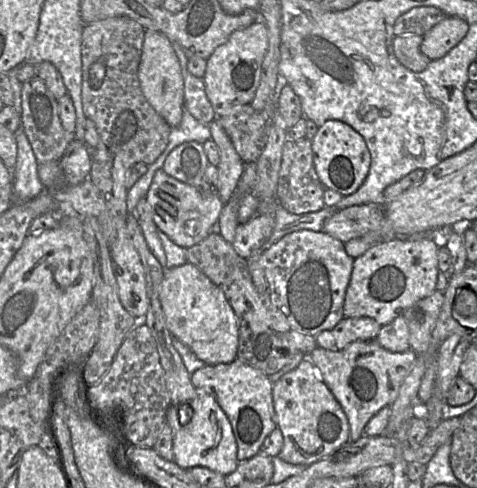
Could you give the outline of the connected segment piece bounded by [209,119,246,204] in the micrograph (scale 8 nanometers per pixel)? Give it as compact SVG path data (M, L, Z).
M215 119L210 124L211 140L220 151L218 169L218 195L223 203L227 203L236 191L246 163L235 150L229 136Z

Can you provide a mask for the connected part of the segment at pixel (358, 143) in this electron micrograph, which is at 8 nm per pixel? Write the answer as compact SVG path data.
M331 119L318 127L311 142L314 167L324 187L343 196L357 191L366 179L371 164L371 155L363 136L347 123Z

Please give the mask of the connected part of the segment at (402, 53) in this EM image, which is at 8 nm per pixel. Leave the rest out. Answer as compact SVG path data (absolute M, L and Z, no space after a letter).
M416 34L398 35L393 39L393 51L401 65L414 73L426 70L431 60L421 52L423 37Z

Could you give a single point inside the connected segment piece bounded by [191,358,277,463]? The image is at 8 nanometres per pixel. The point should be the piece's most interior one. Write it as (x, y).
(245, 394)

